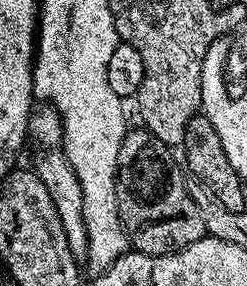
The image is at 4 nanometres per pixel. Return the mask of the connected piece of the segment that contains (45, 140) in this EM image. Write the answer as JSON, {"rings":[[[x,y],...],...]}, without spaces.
{"rings":[[[46,105],[43,111],[35,110],[30,117],[29,142],[34,142],[33,170],[38,172],[40,181],[48,185],[48,193],[52,193],[52,201],[56,205],[56,213],[60,215],[60,221],[64,225],[64,233],[68,237],[68,245],[75,257],[85,256],[88,245],[88,233],[84,221],[84,197],[80,189],[80,181],[68,161],[68,157],[62,152],[62,118],[53,106]]]}

